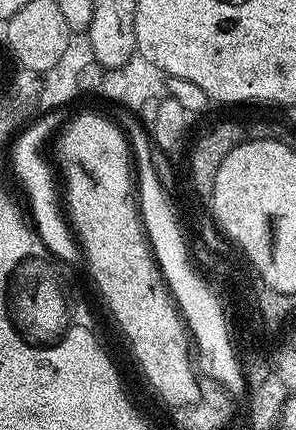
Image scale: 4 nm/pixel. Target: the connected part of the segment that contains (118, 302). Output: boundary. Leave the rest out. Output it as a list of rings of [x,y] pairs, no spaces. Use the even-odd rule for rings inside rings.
[[[79,115],[70,120],[61,131],[63,140],[59,143],[59,155],[63,158],[63,171],[67,174],[67,193],[65,189],[65,207],[69,212],[70,222],[73,224],[74,234],[77,236],[78,242],[81,244],[81,255],[86,261],[87,267],[91,270],[91,279],[99,286],[99,291],[103,294],[103,299],[107,302],[107,307],[111,310],[111,315],[117,322],[123,323],[123,335],[131,342],[131,351],[135,354],[135,359],[139,362],[139,367],[143,370],[145,378],[151,382],[154,394],[161,399],[164,395],[167,398],[162,402],[170,405],[172,408],[184,407],[186,402],[195,399],[195,379],[191,379],[191,370],[187,364],[187,347],[183,347],[183,332],[188,330],[180,314],[179,308],[176,306],[174,297],[171,295],[170,289],[163,278],[163,274],[155,261],[154,253],[151,251],[150,241],[147,239],[146,229],[143,228],[142,217],[139,215],[139,204],[137,202],[137,187],[133,182],[133,152],[129,146],[128,137],[110,118],[108,120],[103,115]]]

